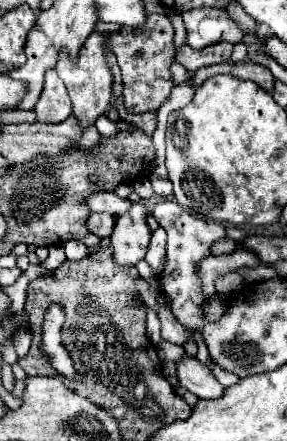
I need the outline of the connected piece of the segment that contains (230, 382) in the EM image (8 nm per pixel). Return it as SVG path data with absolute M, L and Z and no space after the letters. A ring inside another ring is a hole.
M210 358L210 372L214 374L214 378L216 378L224 388L230 388L230 386L234 386L234 384L240 380L236 374L230 374L228 370L220 368L212 358Z

